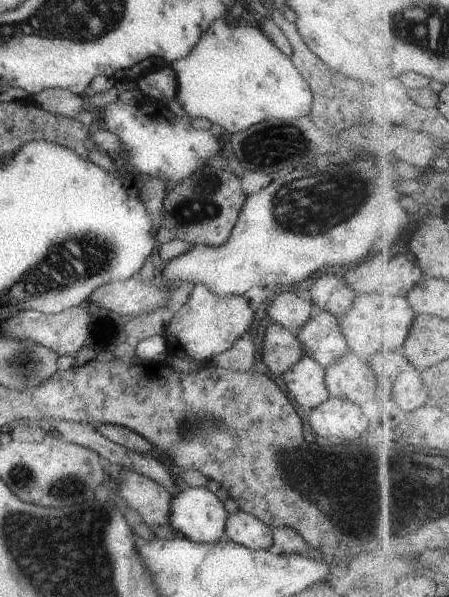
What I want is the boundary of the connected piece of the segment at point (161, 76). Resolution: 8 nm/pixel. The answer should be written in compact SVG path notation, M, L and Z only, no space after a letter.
M160 67L135 79L138 89L156 101L170 101L176 93L176 81L170 67Z

